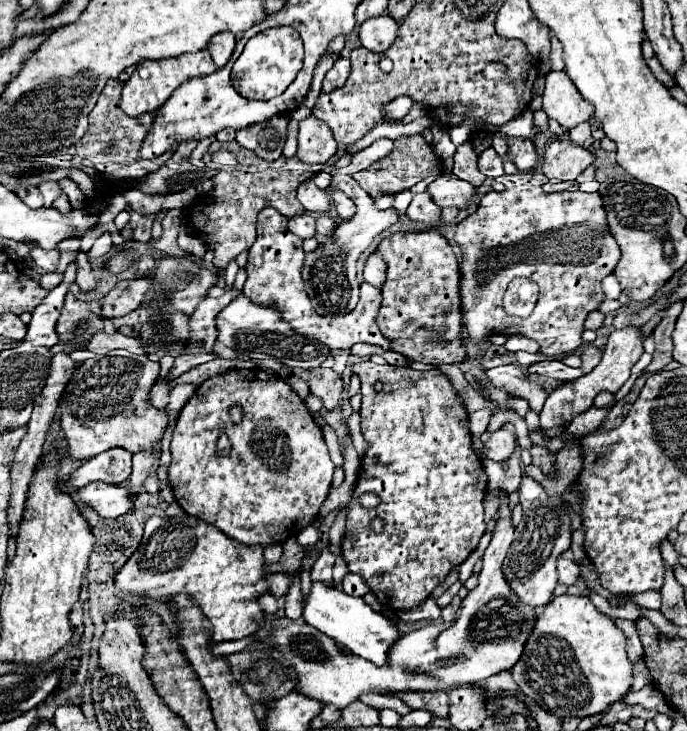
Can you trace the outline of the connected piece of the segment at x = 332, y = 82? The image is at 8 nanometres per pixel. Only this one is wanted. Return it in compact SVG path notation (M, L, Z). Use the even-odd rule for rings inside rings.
M339 57L339 59L335 61L335 65L327 71L325 79L323 79L323 91L329 93L329 91L333 91L333 89L343 87L345 81L347 81L347 77L349 77L349 71L351 71L351 63L349 63L349 59Z

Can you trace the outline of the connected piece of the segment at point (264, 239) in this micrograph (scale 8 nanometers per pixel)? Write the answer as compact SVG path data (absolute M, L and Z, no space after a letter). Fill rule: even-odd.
M267 207L259 213L257 223L257 239L253 247L249 249L249 261L247 261L247 283L243 287L243 295L247 295L251 301L259 305L277 307L283 313L283 319L293 325L293 329L301 335L315 337L319 343L325 343L329 349L343 349L351 347L359 341L379 345L383 349L389 349L389 341L383 339L379 327L375 325L382 297L380 289L363 283L361 285L361 299L357 307L347 315L333 315L333 317L321 317L311 307L311 301L307 297L307 291L303 287L301 279L301 267L305 259L303 241L289 233L287 229L287 217L283 217L279 211Z

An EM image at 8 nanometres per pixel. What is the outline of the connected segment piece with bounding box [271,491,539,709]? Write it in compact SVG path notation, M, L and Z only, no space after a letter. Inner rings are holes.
M501 491L499 515L501 519L497 521L495 535L483 557L479 585L463 599L459 615L449 627L455 637L447 637L447 633L441 629L435 633L433 625L427 625L403 635L391 647L389 665L377 667L371 661L355 657L353 653L343 653L331 637L315 631L315 627L303 623L303 619L277 619L271 635L275 655L283 655L283 661L295 669L295 675L299 679L297 689L307 697L343 709L349 703L357 701L361 693L369 691L437 691L445 687L475 685L499 671L513 667L523 653L523 643L527 643L527 635L531 635L531 627L535 627L539 611L535 607L523 607L519 603L519 597L511 591L501 571L507 549L513 543L511 509L505 491ZM415 669L423 669L425 673L413 673Z

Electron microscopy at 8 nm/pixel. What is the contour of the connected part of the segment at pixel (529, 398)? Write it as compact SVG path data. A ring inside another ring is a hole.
M519 363L491 367L487 371L487 377L497 389L503 389L513 397L525 399L533 411L539 413L543 409L543 399L547 399L547 391L539 383L525 377Z

